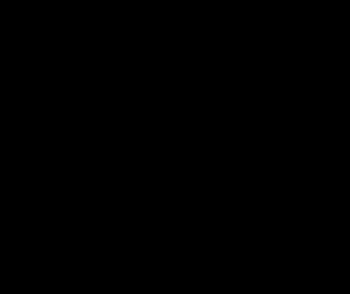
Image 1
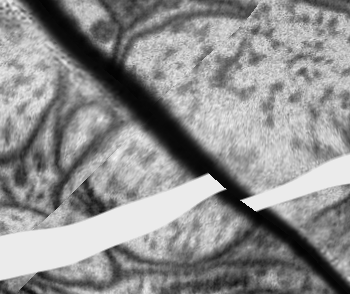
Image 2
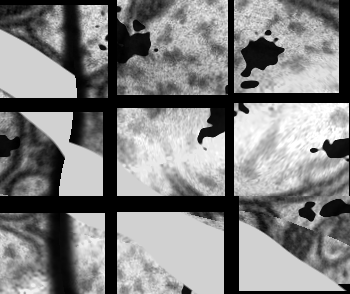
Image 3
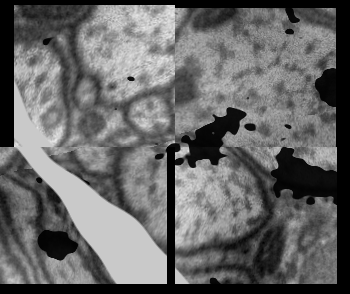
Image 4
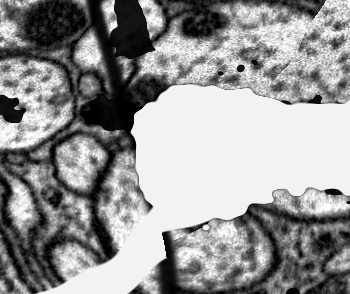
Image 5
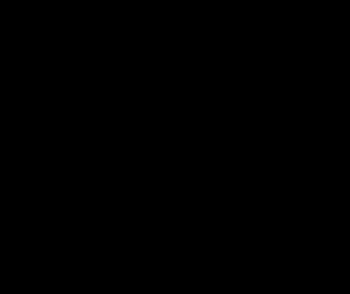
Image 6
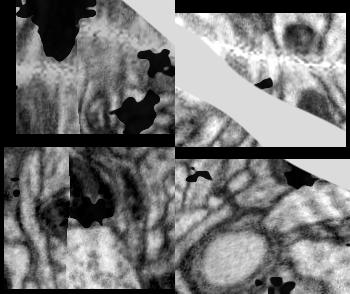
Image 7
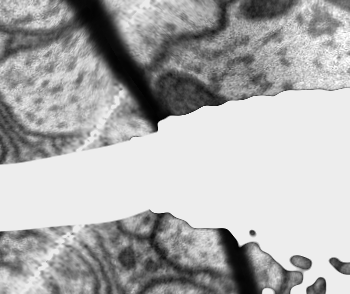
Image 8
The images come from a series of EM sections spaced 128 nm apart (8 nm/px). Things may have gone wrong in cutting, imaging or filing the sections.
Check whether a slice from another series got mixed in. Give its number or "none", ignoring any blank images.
7

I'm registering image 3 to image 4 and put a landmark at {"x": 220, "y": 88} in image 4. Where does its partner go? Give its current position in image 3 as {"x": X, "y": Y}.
{"x": 181, "y": 79}

